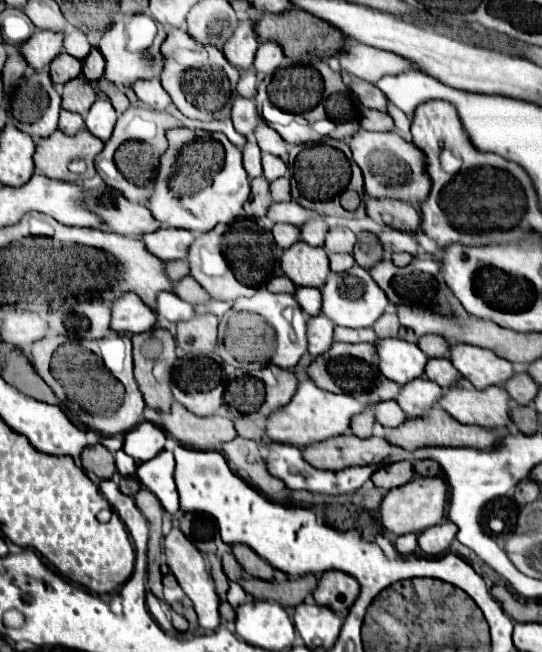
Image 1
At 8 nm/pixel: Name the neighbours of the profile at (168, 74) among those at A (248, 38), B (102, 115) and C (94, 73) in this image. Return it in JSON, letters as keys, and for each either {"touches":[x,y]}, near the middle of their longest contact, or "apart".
{"A":{"touches":[229,60]},"B":"apart","C":"apart"}

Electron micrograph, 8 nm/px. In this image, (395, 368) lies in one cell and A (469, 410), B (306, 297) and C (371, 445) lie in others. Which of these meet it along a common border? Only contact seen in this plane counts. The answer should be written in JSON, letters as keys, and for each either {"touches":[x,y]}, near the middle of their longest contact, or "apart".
{"A":"apart","B":"apart","C":"apart"}

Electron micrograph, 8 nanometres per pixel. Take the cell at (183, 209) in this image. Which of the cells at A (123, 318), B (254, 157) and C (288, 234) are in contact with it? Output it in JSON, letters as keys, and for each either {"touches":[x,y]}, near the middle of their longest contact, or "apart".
{"A":"apart","B":{"touches":[243,166]},"C":"apart"}

